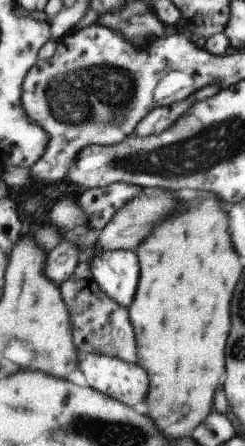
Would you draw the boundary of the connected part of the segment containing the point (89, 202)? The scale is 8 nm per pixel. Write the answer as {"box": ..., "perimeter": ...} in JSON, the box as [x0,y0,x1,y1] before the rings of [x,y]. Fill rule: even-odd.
{"box":[76,181,142,233],"perimeter":[[[121,181],[99,188],[85,189],[76,199],[87,215],[90,228],[98,233],[103,230],[103,226],[116,210],[142,192],[142,187]]]}

